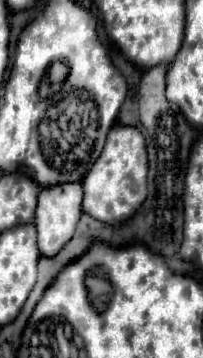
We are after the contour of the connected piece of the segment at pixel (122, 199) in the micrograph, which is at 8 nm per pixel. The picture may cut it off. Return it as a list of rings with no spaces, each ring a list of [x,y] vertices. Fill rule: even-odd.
[[[114,126],[108,132],[106,146],[100,158],[94,162],[94,168],[86,174],[82,210],[104,224],[124,222],[134,216],[134,212],[146,200],[146,176],[148,176],[148,156],[146,140],[134,126]]]

